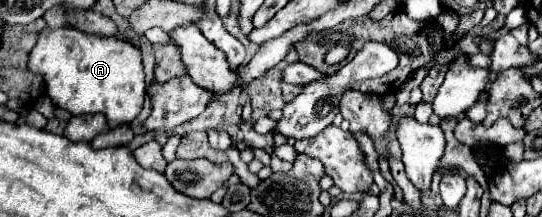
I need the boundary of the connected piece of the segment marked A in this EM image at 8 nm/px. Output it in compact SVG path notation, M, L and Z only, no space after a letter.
M43 28L29 56L29 68L41 74L53 104L71 114L103 114L109 128L131 124L145 102L145 72L141 52L113 38L85 36L75 28Z

